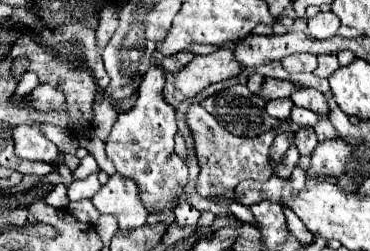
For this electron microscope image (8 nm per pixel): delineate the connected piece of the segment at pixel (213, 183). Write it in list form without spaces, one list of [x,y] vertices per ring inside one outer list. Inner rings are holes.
[[[191,103],[189,111],[185,113],[185,123],[193,135],[195,141],[195,153],[201,167],[201,173],[197,177],[197,193],[201,197],[215,197],[225,195],[233,199],[235,187],[243,179],[257,179],[267,181],[271,177],[271,167],[267,167],[267,155],[269,147],[275,139],[275,131],[267,131],[255,139],[251,137],[237,137],[229,131],[225,131],[213,115],[209,115],[199,103]]]

